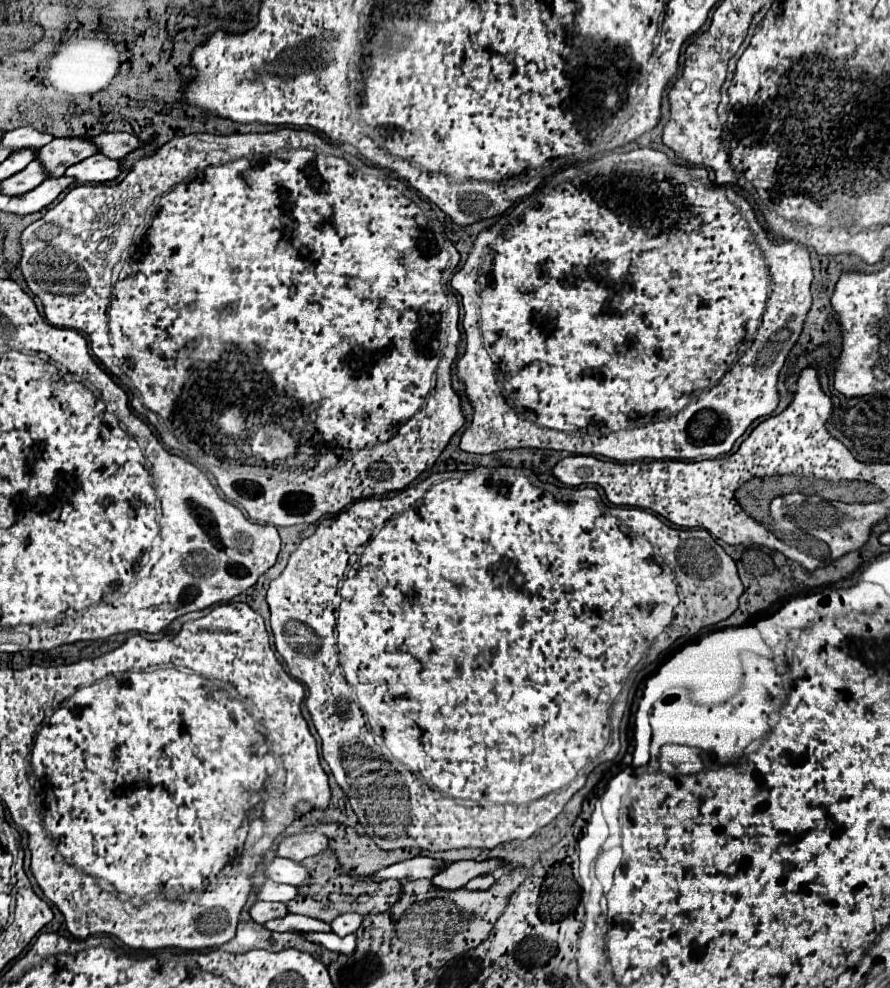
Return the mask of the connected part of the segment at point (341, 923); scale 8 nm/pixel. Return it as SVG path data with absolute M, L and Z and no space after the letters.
M350 912L350 914L340 914L340 916L336 916L336 918L330 922L330 928L332 928L332 932L338 934L338 936L348 936L348 934L352 934L352 932L358 930L360 922L362 922L362 916L360 916L360 914L354 914L354 912Z

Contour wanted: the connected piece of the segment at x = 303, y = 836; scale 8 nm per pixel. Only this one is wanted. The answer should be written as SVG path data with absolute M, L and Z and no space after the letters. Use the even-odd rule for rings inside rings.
M298 832L298 834L290 834L284 836L274 854L282 856L282 858L290 858L294 862L302 862L308 856L314 856L318 852L328 850L328 838L320 832Z

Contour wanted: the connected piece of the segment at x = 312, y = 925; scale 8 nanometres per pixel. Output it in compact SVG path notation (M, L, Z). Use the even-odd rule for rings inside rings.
M286 914L284 918L276 918L276 920L268 920L264 924L266 930L272 932L328 932L328 924L314 920L314 918L304 918L298 914Z

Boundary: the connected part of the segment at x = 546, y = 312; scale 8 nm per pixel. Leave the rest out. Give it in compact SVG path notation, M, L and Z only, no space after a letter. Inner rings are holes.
M641 147L634 150L634 152L628 152L628 154L614 154L614 152L612 152L612 154L606 154L606 156L602 156L602 158L596 158L596 160L590 160L590 162L580 162L578 166L570 166L570 168L558 172L558 174L556 174L552 180L548 180L542 188L538 188L534 194L530 194L528 198L524 198L522 202L518 202L510 212L506 212L506 216L504 216L504 218L506 218L506 226L502 228L500 236L498 236L498 230L482 230L482 232L478 234L476 242L474 242L474 248L472 248L468 260L466 260L464 266L454 274L454 278L452 278L452 282L450 282L452 288L462 296L462 308L464 308L462 326L464 326L464 332L466 332L466 352L464 352L464 354L458 358L458 362L456 362L456 376L458 376L458 380L464 384L466 398L468 398L468 402L472 404L472 408L474 408L472 422L470 422L470 426L468 426L468 428L462 432L462 436L460 436L460 448L462 448L464 452L472 452L472 454L492 454L492 452L506 450L506 448L550 448L550 450L566 450L566 452L570 452L570 454L594 454L594 456L603 456L604 458L620 463L640 461L644 460L644 458L652 458L652 460L696 460L698 456L716 458L716 456L720 456L720 454L728 454L728 452L732 450L734 442L746 432L746 428L748 428L756 418L762 418L762 416L772 414L772 412L776 410L776 406L778 406L778 388L776 388L776 384L778 384L780 368L784 366L786 356L790 354L792 346L796 344L796 340L798 340L798 336L800 336L800 332L802 332L802 324L804 324L804 320L806 320L806 314L808 314L808 310L810 310L810 306L812 306L810 284L812 284L813 280L813 269L812 266L810 266L810 252L808 252L802 244L774 242L774 240L770 240L768 234L766 234L766 230L764 230L764 228L760 226L760 222L756 220L752 206L748 204L748 206L744 208L744 216L742 216L740 208L738 208L734 202L730 202L728 196L724 194L726 190L728 190L728 194L734 192L732 188L716 186L716 184L710 184L710 182L708 182L708 186L706 186L700 178L696 178L696 176L692 174L692 168L690 168L690 166L672 164L665 153L651 147ZM486 262L500 262L500 276L494 274L494 278L488 280L488 278L486 278L486 276L488 276L488 274L486 274ZM478 268L480 268L480 274L484 274L484 276L480 276L480 278L484 278L484 282L480 282L480 286L478 286L478 282L476 282L476 278L478 278ZM476 286L478 286L478 296L480 296L480 316L478 316L478 310L476 310ZM498 384L502 384L504 398L506 398L506 402L508 402L516 412L504 402ZM691 394L695 394L697 397L700 395L700 398L693 399L694 402L692 402L692 404L687 404L687 396Z

